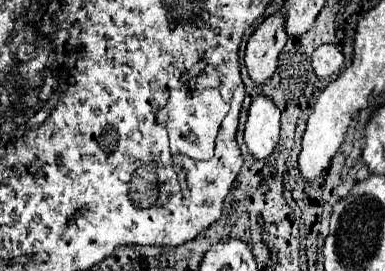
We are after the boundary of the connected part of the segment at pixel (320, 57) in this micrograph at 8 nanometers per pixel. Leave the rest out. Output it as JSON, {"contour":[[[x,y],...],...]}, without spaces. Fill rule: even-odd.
{"contour":[[[323,44],[313,52],[313,70],[319,78],[327,78],[343,68],[345,56],[337,44]]]}

